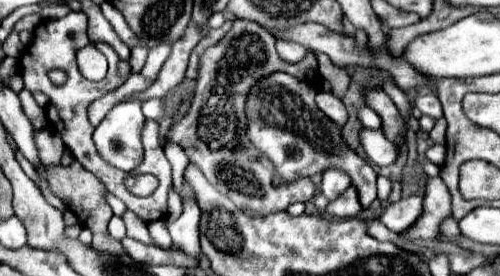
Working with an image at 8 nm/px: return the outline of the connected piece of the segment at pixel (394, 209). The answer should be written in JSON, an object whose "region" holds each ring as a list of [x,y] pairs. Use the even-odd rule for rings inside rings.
{"region":[[[422,196],[400,198],[398,202],[386,206],[386,210],[380,216],[380,222],[392,232],[404,232],[410,224],[414,224],[414,218],[420,216],[420,208]]]}

